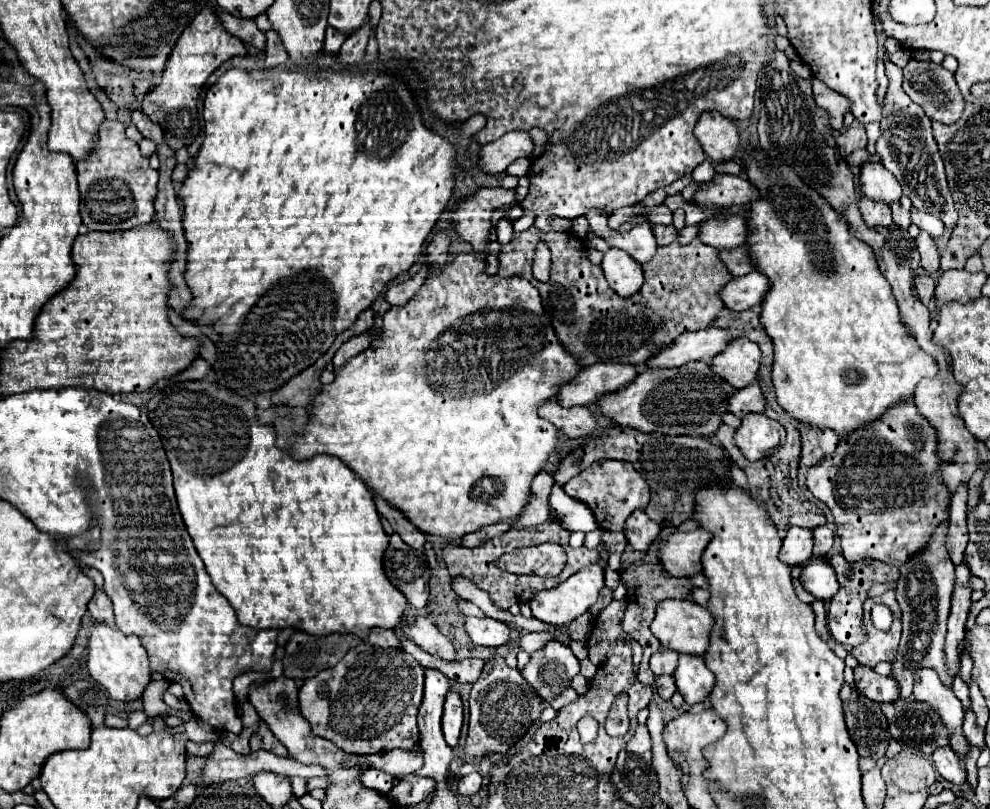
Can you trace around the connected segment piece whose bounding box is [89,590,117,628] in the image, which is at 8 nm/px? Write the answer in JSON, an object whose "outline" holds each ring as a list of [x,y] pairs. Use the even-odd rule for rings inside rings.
{"outline":[[[99,590],[99,592],[97,592],[97,596],[93,596],[93,600],[89,602],[89,614],[91,614],[91,618],[93,618],[93,620],[105,622],[105,624],[113,624],[113,626],[117,628],[117,624],[115,624],[115,616],[113,616],[113,604],[111,604],[111,600],[107,598],[107,594],[105,594],[103,590]]]}

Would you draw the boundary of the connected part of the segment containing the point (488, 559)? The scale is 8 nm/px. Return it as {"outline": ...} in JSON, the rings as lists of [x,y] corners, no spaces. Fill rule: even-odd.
{"outline":[[[545,522],[537,528],[529,528],[529,530],[515,530],[511,528],[503,538],[497,538],[497,540],[489,540],[477,548],[465,548],[465,546],[445,546],[443,550],[443,556],[445,556],[445,562],[449,566],[449,574],[451,578],[469,578],[479,590],[485,590],[493,604],[501,610],[507,610],[511,604],[523,604],[523,602],[529,602],[531,596],[537,592],[537,590],[545,590],[545,588],[553,588],[557,584],[561,584],[563,580],[567,580],[569,576],[573,576],[575,572],[579,572],[581,568],[589,566],[589,564],[595,564],[597,558],[599,558],[599,552],[597,550],[589,550],[589,548],[571,548],[569,546],[569,532],[561,528],[561,524],[557,522]],[[543,542],[557,542],[561,544],[565,550],[567,550],[567,568],[557,576],[557,578],[541,578],[541,576],[513,576],[513,574],[507,574],[507,572],[501,572],[497,566],[495,566],[495,560],[503,556],[503,552],[513,552],[515,548],[521,548],[521,546],[537,546],[537,544],[543,544]]]}

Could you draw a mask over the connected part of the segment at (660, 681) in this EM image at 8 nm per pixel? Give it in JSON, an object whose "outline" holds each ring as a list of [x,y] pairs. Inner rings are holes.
{"outline":[[[657,676],[655,678],[655,684],[657,684],[657,694],[663,698],[663,700],[669,700],[673,694],[675,694],[675,680],[673,676]]]}

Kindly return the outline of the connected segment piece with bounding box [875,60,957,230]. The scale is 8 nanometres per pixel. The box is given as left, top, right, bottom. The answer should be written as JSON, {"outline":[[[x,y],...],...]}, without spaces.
{"outline":[[[885,60],[885,66],[887,66],[887,78],[889,78],[887,96],[883,102],[885,120],[881,120],[881,136],[875,142],[877,154],[881,156],[881,164],[899,180],[903,194],[913,202],[913,206],[917,206],[917,210],[933,212],[933,216],[937,216],[945,224],[945,228],[953,230],[957,224],[957,210],[947,186],[943,160],[931,132],[931,120],[903,92],[901,68],[889,60]]]}

